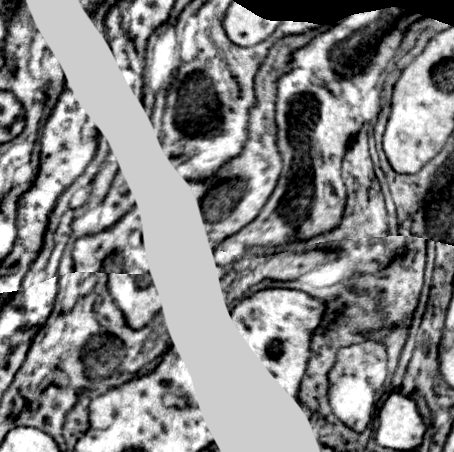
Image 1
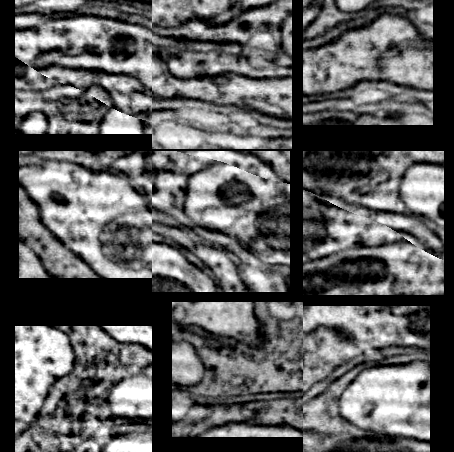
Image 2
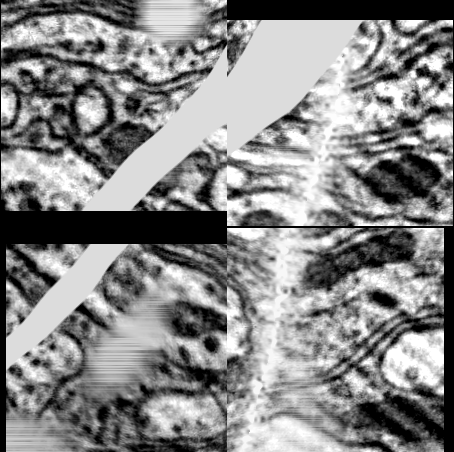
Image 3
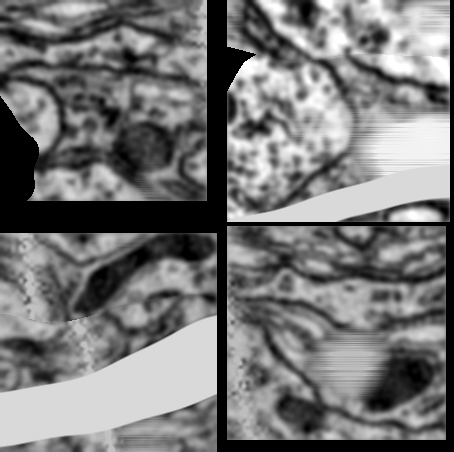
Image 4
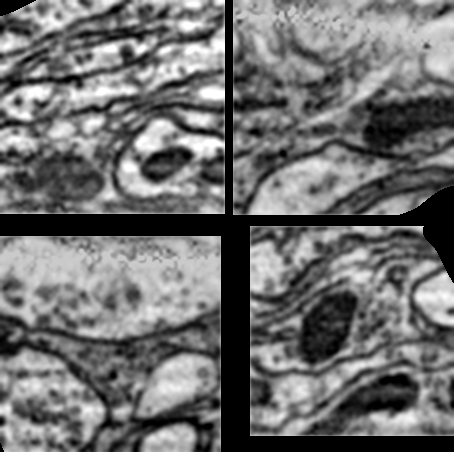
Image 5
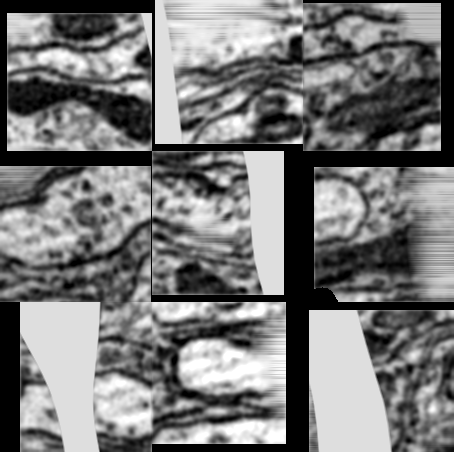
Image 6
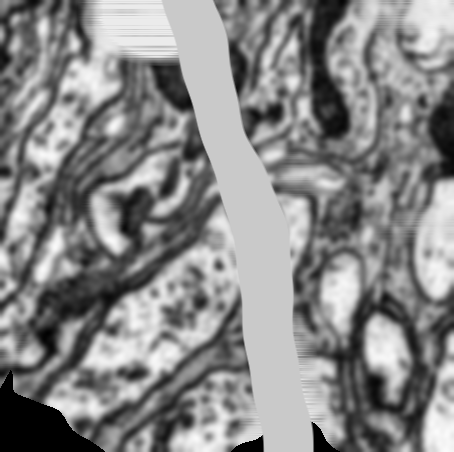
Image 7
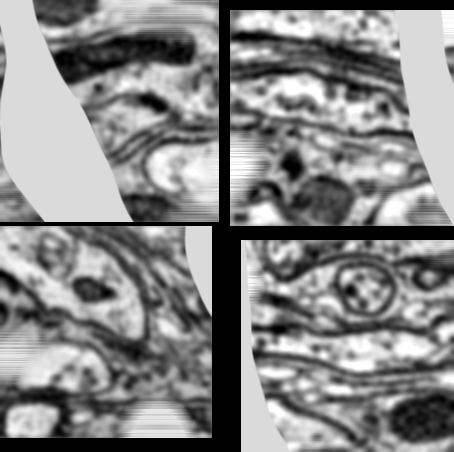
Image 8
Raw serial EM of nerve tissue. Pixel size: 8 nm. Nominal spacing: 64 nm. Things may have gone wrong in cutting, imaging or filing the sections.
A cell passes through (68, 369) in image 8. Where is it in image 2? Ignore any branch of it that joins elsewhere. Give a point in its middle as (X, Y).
(136, 396)

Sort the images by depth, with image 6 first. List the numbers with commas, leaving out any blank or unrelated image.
6, 7, 5, 4, 1, 8, 3, 2

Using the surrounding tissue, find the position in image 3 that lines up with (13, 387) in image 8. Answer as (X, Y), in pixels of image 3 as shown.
(133, 435)

